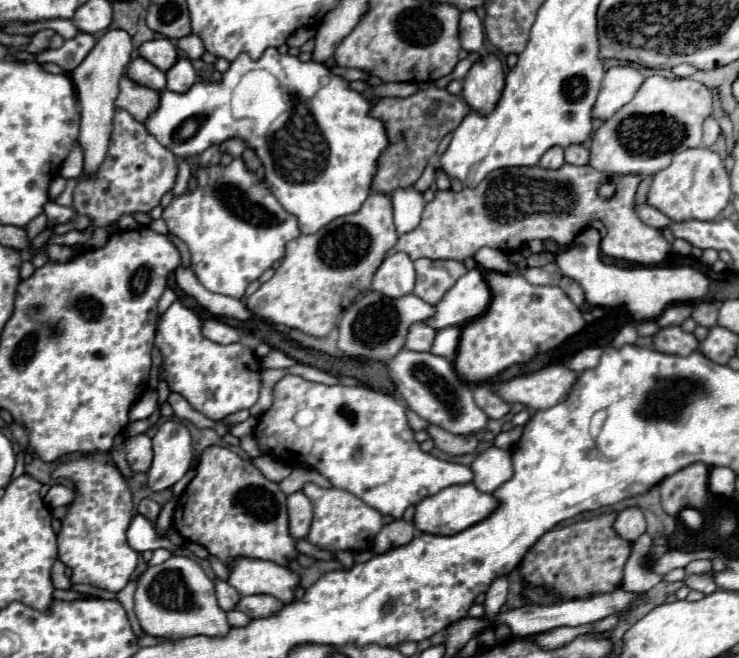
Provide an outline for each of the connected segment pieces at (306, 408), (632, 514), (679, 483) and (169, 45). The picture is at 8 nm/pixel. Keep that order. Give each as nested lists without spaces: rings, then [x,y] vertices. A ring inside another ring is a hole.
[[[286,375],[276,385],[276,401],[274,405],[258,419],[256,441],[260,449],[266,449],[270,455],[290,461],[290,465],[310,465],[320,471],[328,481],[344,489],[364,503],[378,509],[382,515],[392,515],[400,519],[406,507],[420,503],[424,497],[436,495],[440,489],[470,483],[474,473],[466,465],[442,461],[424,453],[414,441],[414,431],[408,427],[406,409],[392,395],[376,393],[368,387],[346,387],[346,385],[320,385],[306,381],[296,375]]]
[[[628,507],[612,523],[612,529],[616,531],[618,537],[624,537],[628,541],[636,541],[642,533],[646,533],[646,519],[642,509],[638,507]]]
[[[704,463],[688,465],[666,477],[660,485],[662,507],[668,515],[678,517],[684,507],[706,509],[708,505],[708,467]]]
[[[154,39],[140,45],[140,57],[148,59],[152,65],[156,65],[160,71],[168,71],[178,61],[178,49],[170,39]]]

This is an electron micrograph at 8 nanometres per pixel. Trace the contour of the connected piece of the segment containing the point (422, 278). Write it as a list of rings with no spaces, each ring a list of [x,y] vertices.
[[[416,259],[414,267],[416,267],[414,293],[420,299],[424,299],[426,303],[432,303],[432,305],[436,305],[436,301],[440,301],[440,297],[444,297],[444,293],[448,289],[452,289],[452,285],[464,273],[468,273],[466,265],[460,263],[460,261]]]

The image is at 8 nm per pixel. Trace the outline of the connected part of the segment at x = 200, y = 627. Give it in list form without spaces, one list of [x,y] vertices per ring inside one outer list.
[[[172,555],[162,565],[150,567],[140,575],[136,589],[136,617],[144,633],[160,639],[194,635],[224,637],[230,629],[226,613],[216,603],[214,583],[194,559],[180,555]]]

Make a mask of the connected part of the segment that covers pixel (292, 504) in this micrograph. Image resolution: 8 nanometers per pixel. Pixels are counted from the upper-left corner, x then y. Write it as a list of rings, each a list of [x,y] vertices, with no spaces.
[[[302,491],[288,495],[288,517],[290,517],[290,535],[294,539],[304,539],[312,523],[312,503]]]

